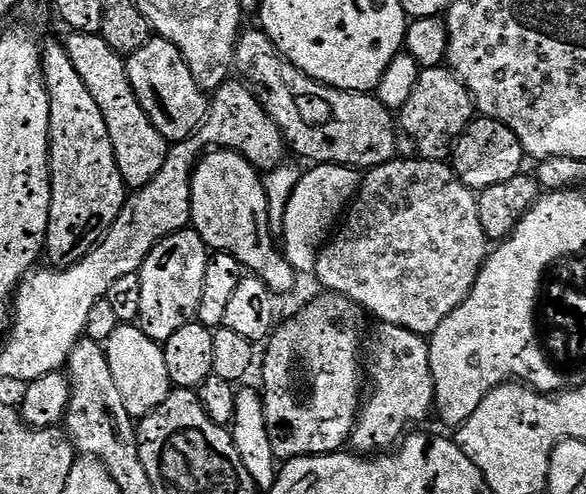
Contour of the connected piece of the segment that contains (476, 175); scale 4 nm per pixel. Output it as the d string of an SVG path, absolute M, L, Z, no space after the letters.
M488 116L473 119L468 129L456 139L450 153L452 171L467 188L473 190L498 186L498 182L510 182L510 178L521 175L523 168L520 167L524 160L526 161L526 153L514 130Z

